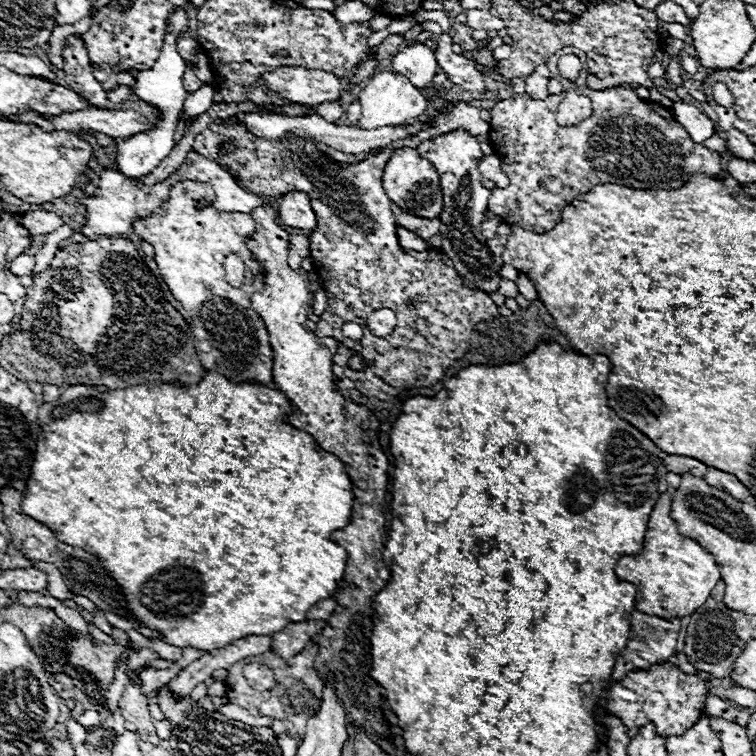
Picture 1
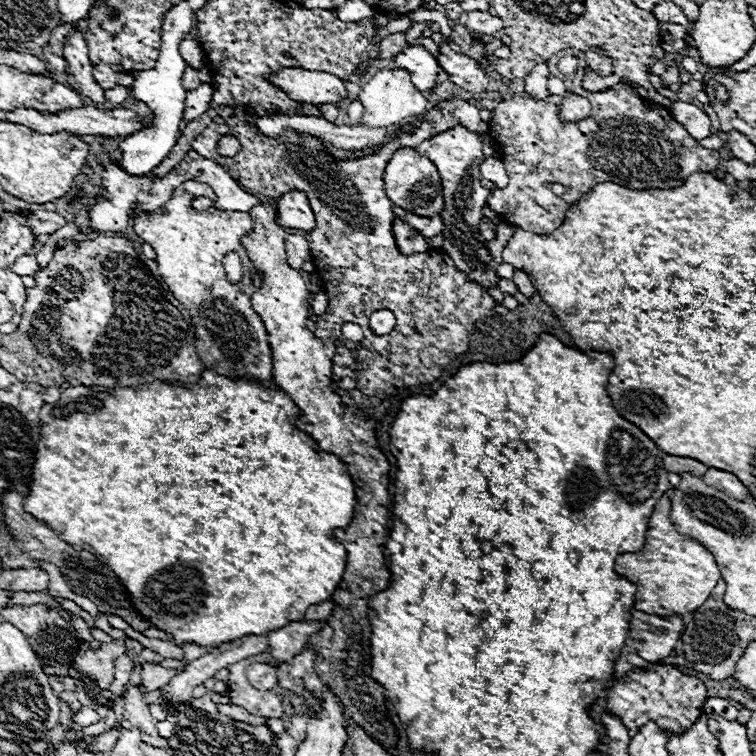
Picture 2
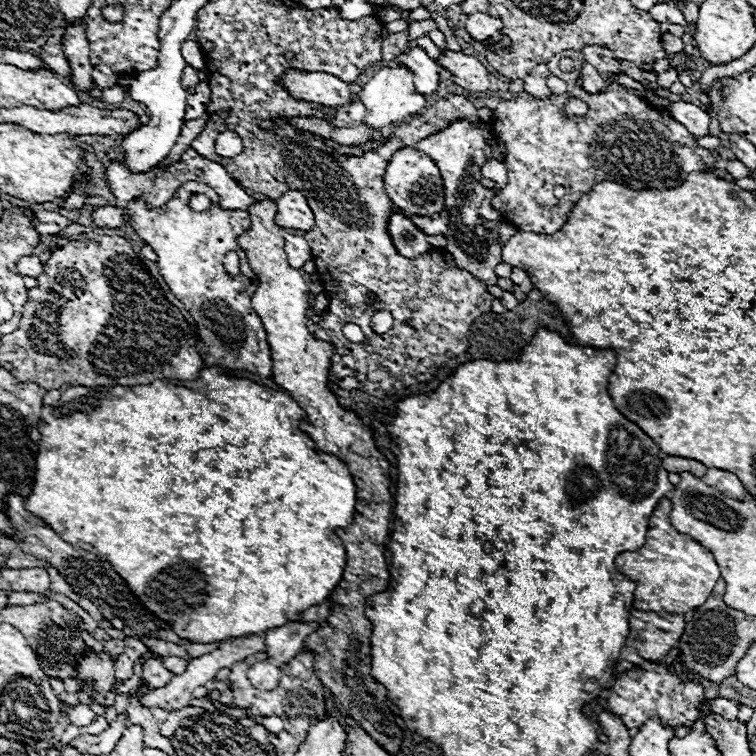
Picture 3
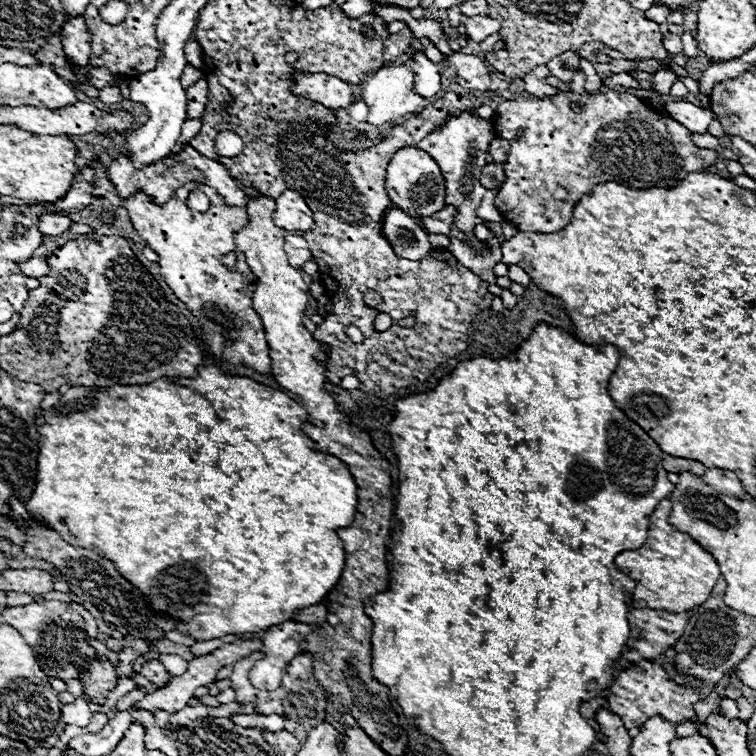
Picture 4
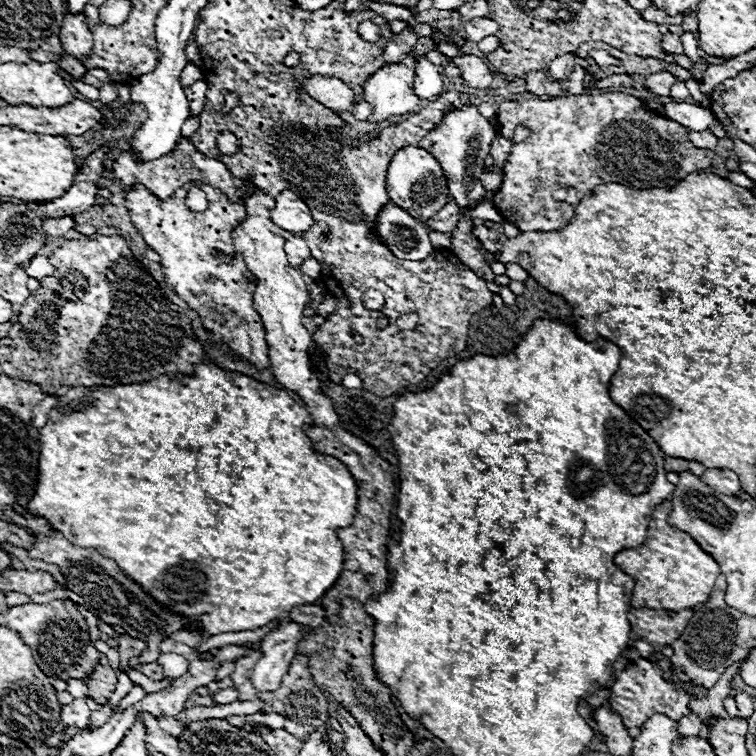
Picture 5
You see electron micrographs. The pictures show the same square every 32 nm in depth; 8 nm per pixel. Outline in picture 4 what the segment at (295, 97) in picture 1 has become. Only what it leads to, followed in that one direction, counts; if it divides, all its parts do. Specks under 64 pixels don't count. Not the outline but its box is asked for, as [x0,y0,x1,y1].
[292,74,354,110]

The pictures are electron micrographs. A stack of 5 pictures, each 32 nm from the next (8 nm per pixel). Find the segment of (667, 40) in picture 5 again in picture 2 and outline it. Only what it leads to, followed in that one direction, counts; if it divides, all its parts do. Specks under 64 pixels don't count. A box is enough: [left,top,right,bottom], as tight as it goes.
[661,34,686,53]

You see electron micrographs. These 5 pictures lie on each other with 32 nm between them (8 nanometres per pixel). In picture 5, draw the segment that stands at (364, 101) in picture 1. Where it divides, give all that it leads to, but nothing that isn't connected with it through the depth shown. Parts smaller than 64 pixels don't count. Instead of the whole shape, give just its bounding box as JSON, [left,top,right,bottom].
[364,56,422,122]

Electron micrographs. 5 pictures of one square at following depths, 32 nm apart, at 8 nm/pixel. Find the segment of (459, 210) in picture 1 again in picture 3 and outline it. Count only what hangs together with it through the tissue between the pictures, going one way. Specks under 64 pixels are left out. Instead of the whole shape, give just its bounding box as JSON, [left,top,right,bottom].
[416,120,502,286]

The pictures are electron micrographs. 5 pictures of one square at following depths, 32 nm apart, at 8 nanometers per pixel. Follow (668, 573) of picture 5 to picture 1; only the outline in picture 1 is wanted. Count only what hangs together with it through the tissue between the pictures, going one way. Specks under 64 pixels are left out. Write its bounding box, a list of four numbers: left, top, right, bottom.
[616,494,720,620]

